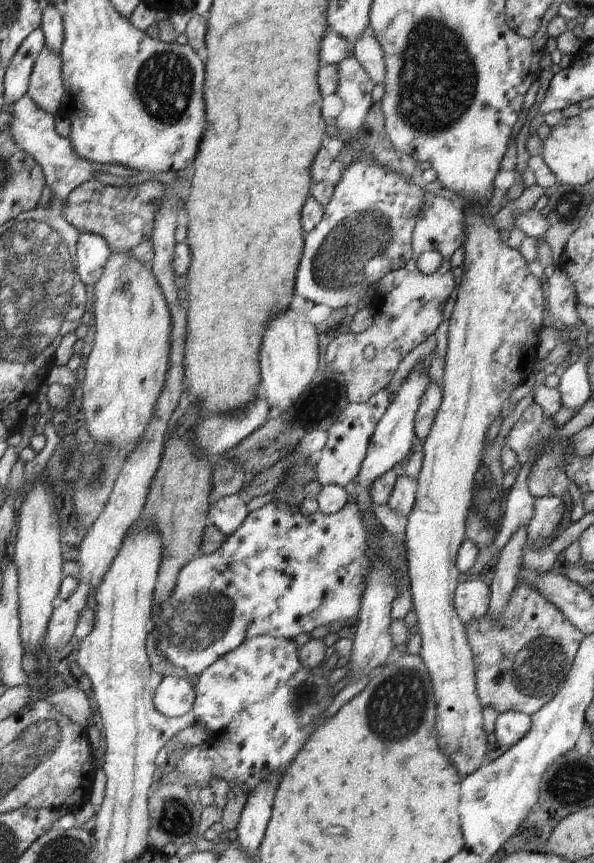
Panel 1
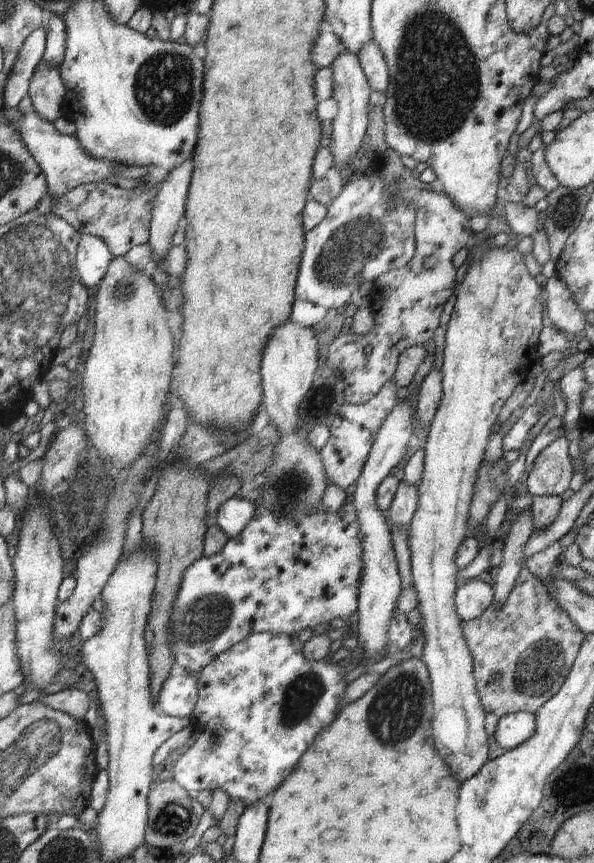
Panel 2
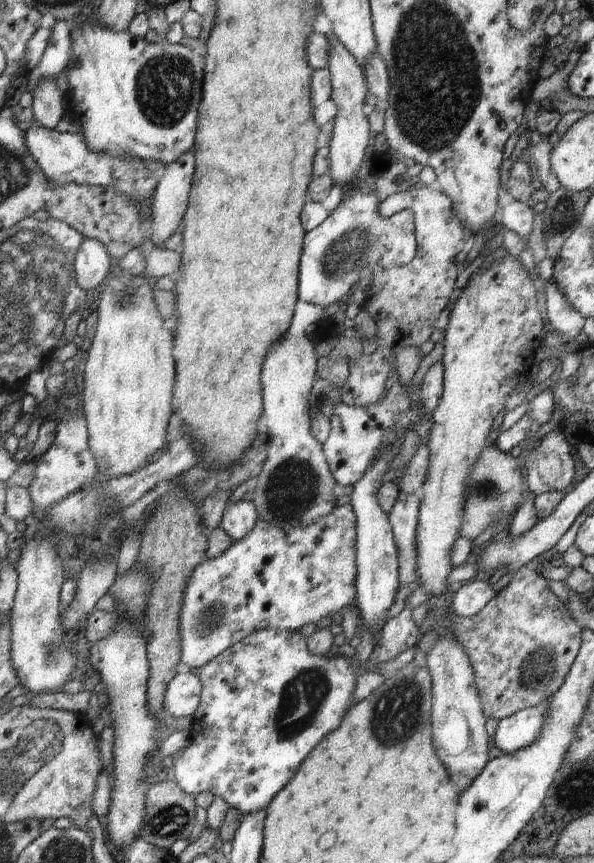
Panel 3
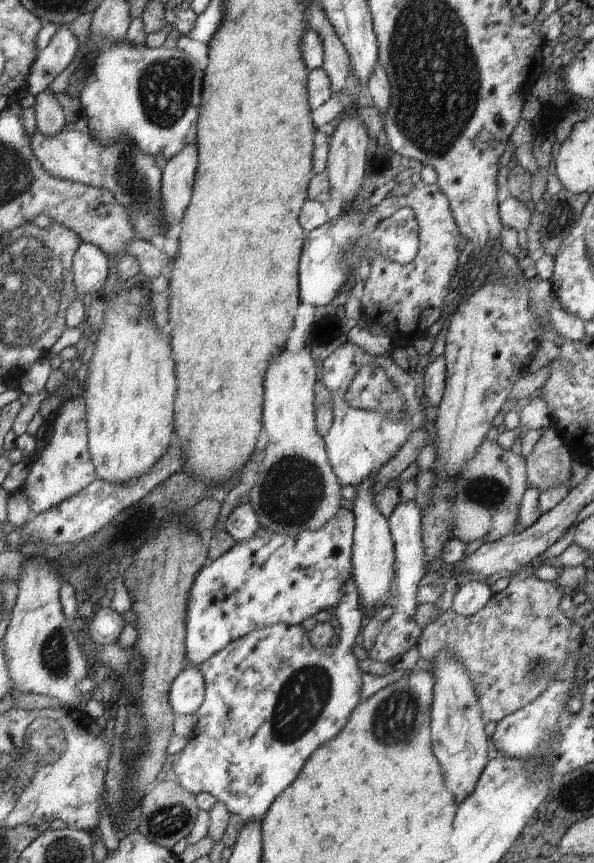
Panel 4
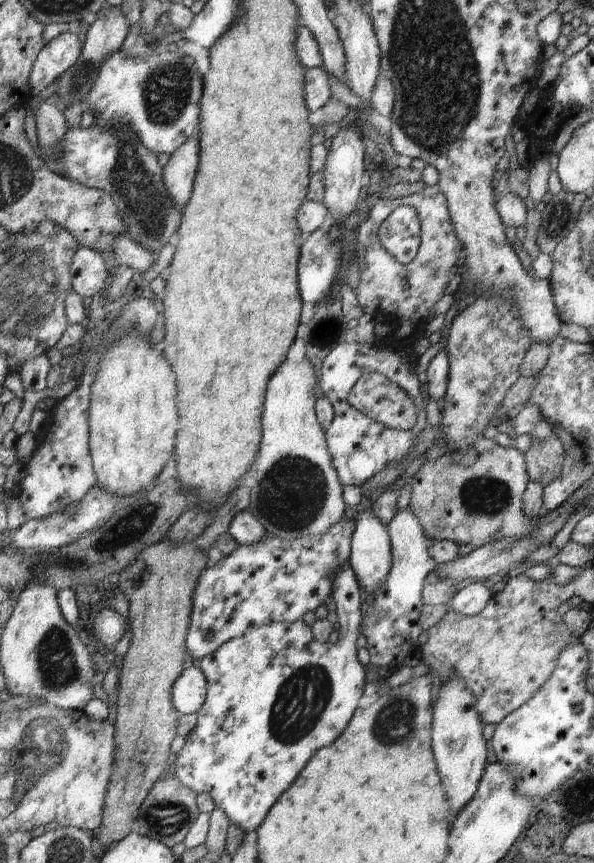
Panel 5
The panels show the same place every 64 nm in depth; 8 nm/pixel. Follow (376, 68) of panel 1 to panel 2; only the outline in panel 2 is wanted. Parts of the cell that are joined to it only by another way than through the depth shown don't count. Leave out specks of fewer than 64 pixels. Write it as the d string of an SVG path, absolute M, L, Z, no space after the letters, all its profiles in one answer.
M370 40L368 44L362 44L362 48L356 56L366 75L370 90L376 90L384 95L390 76L388 76L388 67L378 44L374 40Z

